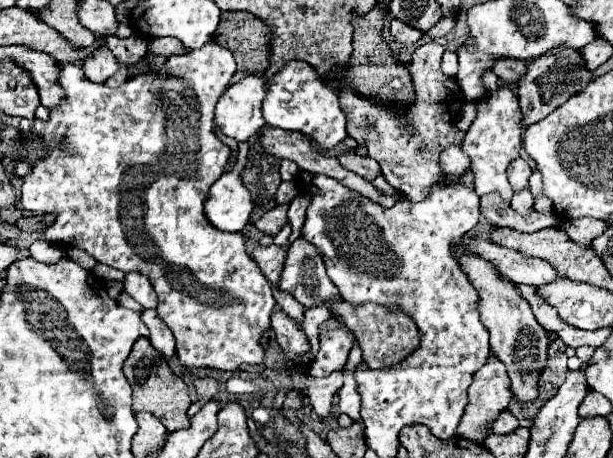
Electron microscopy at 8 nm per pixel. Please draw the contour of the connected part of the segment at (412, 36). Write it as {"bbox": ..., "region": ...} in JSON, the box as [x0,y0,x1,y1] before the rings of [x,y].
{"bbox":[390,19,422,47],"region":[[[392,19],[390,35],[392,35],[392,37],[394,37],[394,41],[398,41],[402,47],[410,47],[410,45],[414,45],[414,43],[422,37],[422,33],[420,33],[418,29],[408,27],[406,23],[396,21],[396,19]]]}

